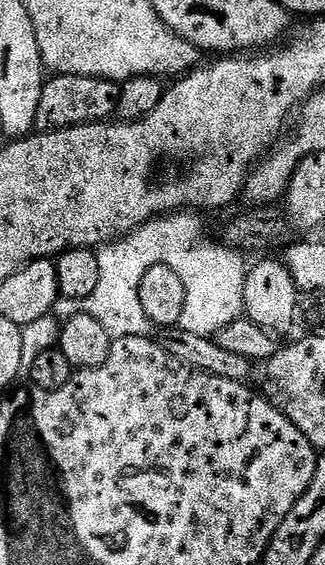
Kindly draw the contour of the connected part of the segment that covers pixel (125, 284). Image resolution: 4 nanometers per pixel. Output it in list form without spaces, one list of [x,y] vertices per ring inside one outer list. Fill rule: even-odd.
[[[177,212],[165,214],[159,218],[142,224],[136,230],[130,231],[115,242],[105,242],[103,246],[95,251],[98,262],[98,284],[90,296],[80,301],[57,300],[52,309],[55,317],[67,320],[76,314],[89,314],[98,320],[109,334],[112,340],[117,338],[129,338],[130,336],[144,336],[149,333],[150,323],[146,312],[142,312],[142,304],[138,300],[138,288],[142,284],[142,276],[155,266],[174,268],[178,272],[178,280],[186,288],[186,308],[182,308],[180,321],[186,332],[193,334],[196,340],[212,340],[226,324],[234,324],[234,320],[245,317],[244,313],[244,282],[248,278],[248,270],[244,266],[245,255],[241,251],[234,250],[223,241],[211,242],[208,234],[204,231],[204,222],[199,213]]]

